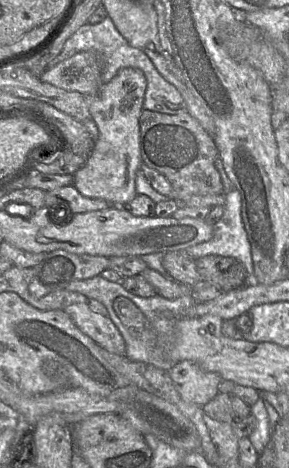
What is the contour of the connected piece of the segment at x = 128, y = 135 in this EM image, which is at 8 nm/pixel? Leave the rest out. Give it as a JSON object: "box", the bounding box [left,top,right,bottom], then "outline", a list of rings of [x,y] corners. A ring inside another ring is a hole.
{"box":[74,68,147,206],"outline":[[[122,68],[95,94],[85,95],[99,136],[85,164],[74,173],[75,188],[85,197],[103,199],[122,206],[136,196],[135,178],[142,165],[139,118],[147,87],[144,73],[137,68]]]}

